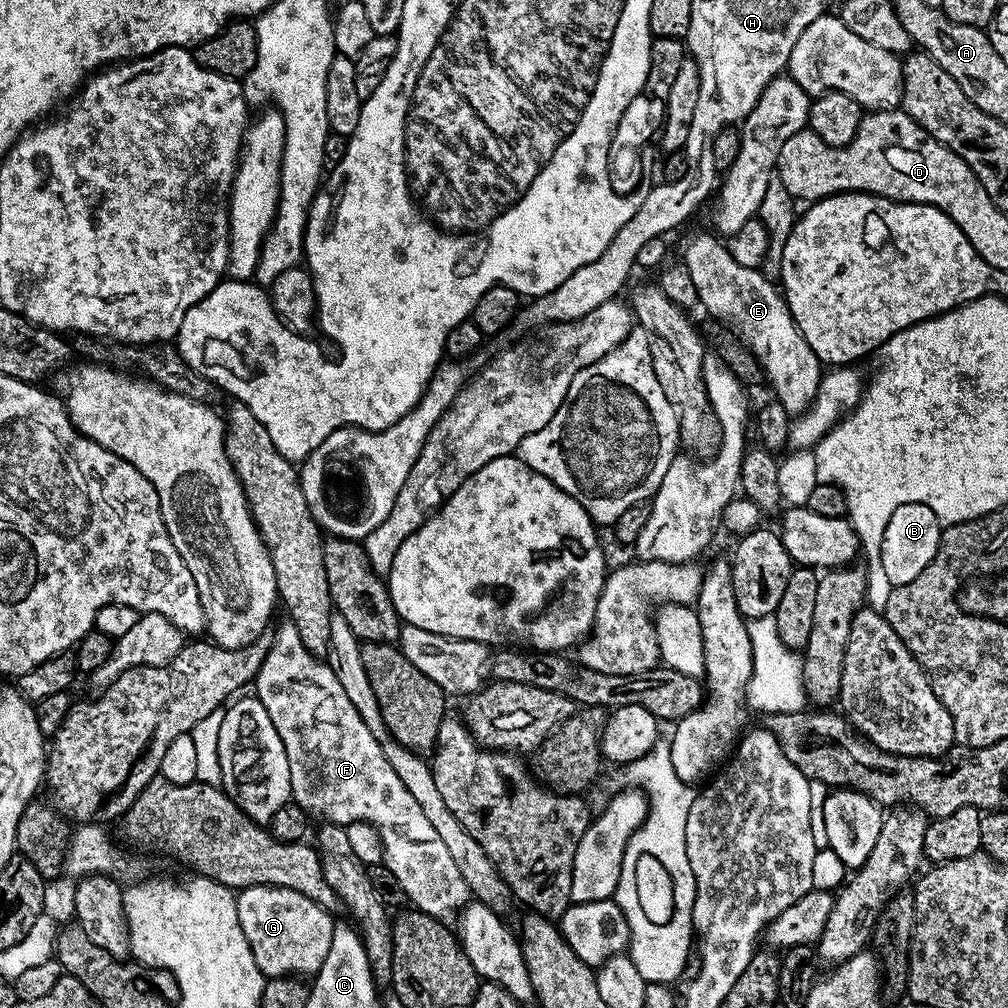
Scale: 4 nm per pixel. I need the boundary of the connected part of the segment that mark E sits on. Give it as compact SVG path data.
M711 231L696 232L687 242L684 248L682 262L693 279L694 287L697 288L697 303L712 316L711 319L719 323L729 324L737 336L747 345L748 349L755 354L761 368L765 372L765 379L774 390L773 395L782 406L785 406L791 416L800 415L812 404L824 373L821 360L814 354L805 336L797 328L796 320L788 308L787 300L784 299L777 285L765 278L763 273L752 267L739 265L734 261L727 245Z

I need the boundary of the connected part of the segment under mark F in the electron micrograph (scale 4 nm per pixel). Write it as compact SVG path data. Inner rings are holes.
M280 624L276 632L274 648L266 654L255 678L254 695L266 706L274 730L286 746L291 799L330 824L374 825L384 847L383 863L402 882L409 901L427 916L455 917L469 903L470 893L441 835L391 769L382 746L346 698L331 664L306 650L295 624Z

